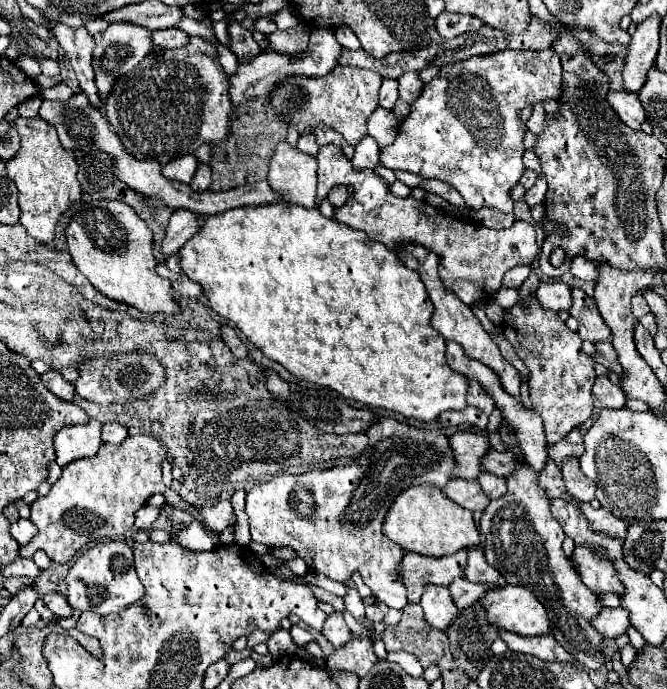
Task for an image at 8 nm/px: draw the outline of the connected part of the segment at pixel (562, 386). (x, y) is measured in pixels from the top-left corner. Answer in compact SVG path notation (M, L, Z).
M531 298L531 304L527 308L515 304L511 310L507 310L503 326L505 326L505 338L513 344L515 352L529 368L528 387L532 407L542 418L547 442L555 444L565 434L569 434L571 428L575 428L591 418L591 412L593 412L591 388L597 378L597 374L593 370L593 360L581 352L581 338L577 334L569 332L565 322L561 322L555 312L539 310L539 306L535 306L535 298Z

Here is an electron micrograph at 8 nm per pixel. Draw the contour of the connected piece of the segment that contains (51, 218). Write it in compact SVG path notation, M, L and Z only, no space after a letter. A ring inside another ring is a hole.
M17 118L17 128L21 136L21 148L5 166L9 178L15 182L19 192L19 222L39 242L53 242L59 218L81 198L81 186L77 180L77 160L75 154L65 150L55 134L55 128L41 118L25 120Z

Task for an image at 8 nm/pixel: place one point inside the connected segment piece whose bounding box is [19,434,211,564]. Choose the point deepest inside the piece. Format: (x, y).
(95, 499)

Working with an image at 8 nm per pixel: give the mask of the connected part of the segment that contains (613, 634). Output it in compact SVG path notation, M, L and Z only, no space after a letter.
M603 608L599 612L599 618L595 618L595 628L607 638L617 638L625 634L629 626L631 622L625 608Z

